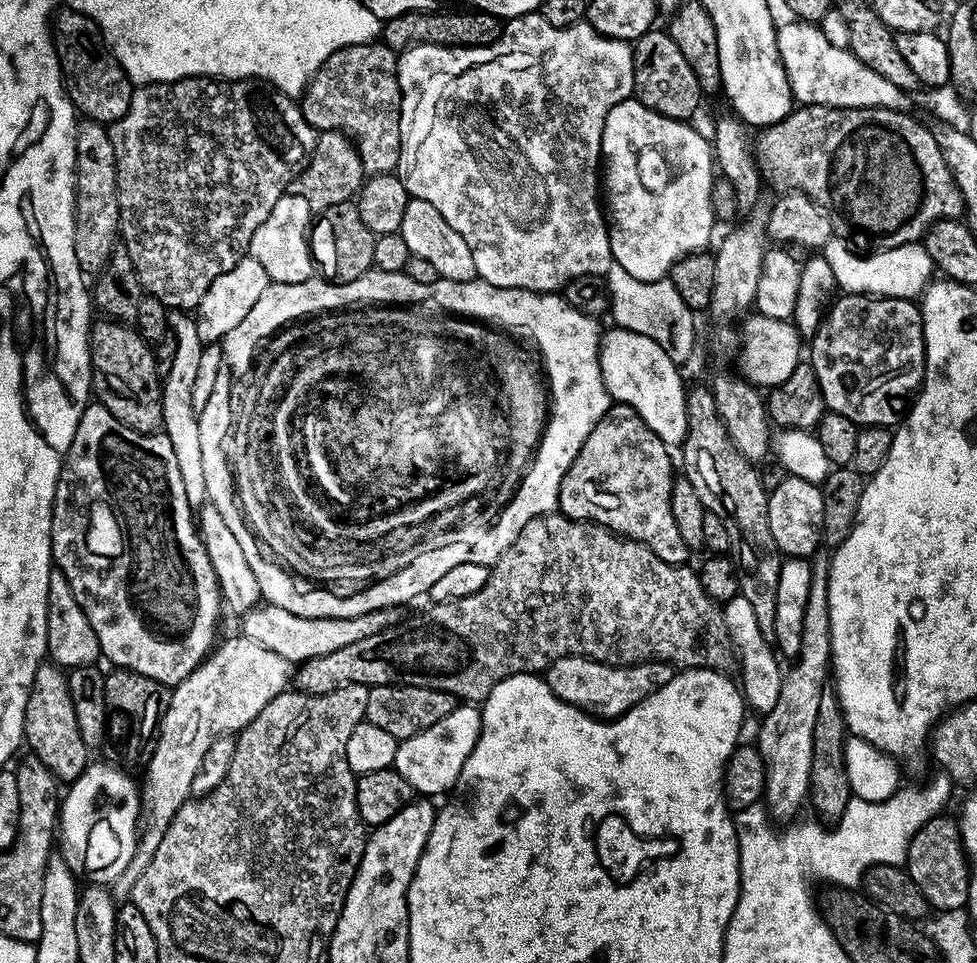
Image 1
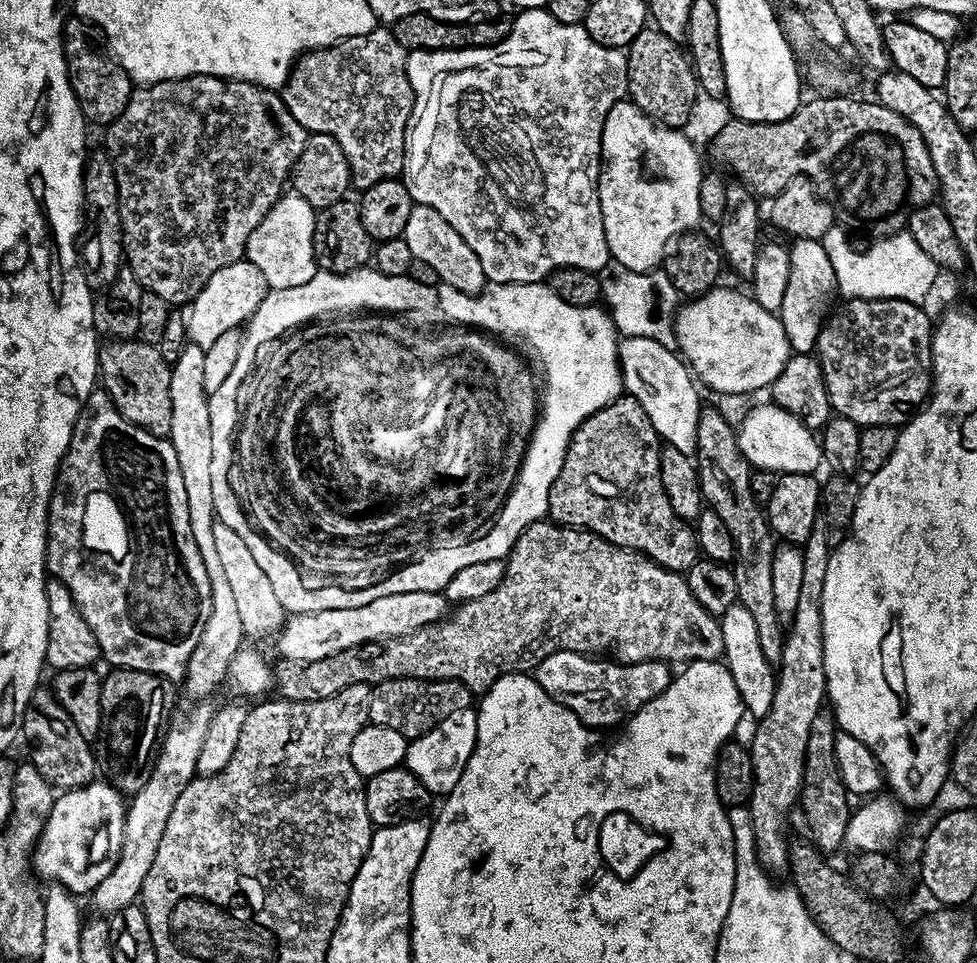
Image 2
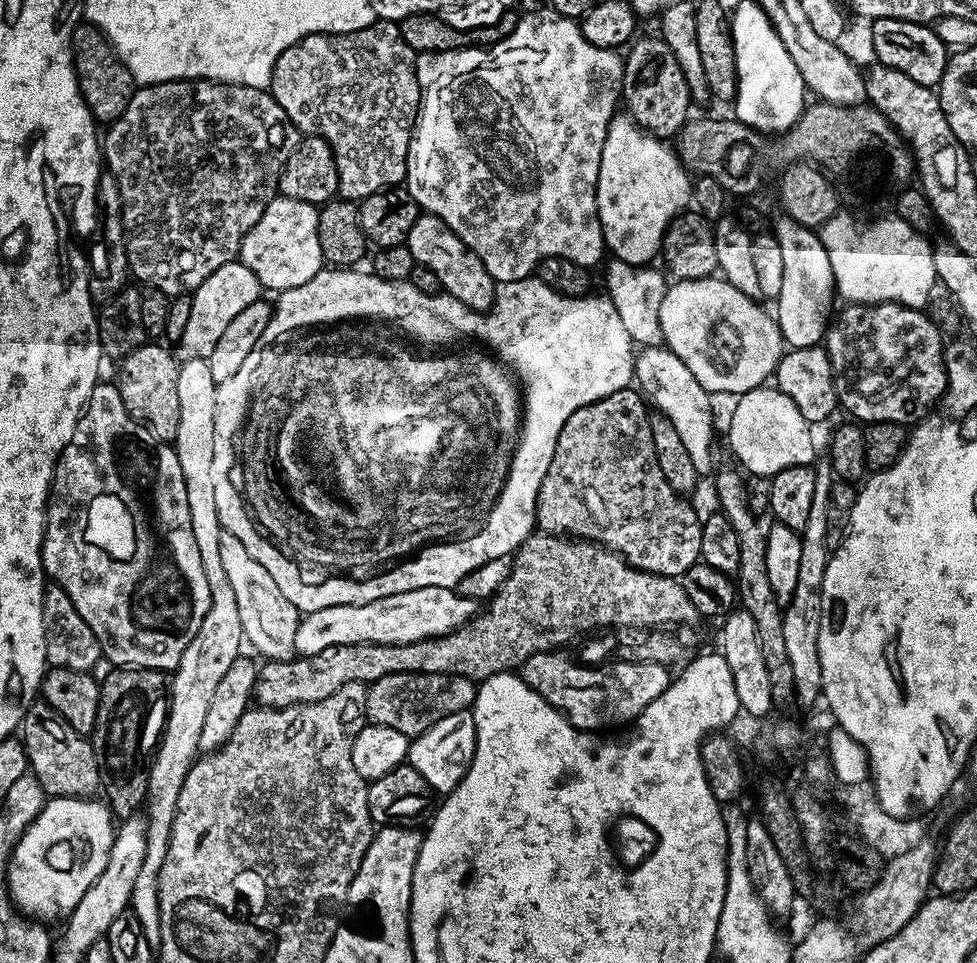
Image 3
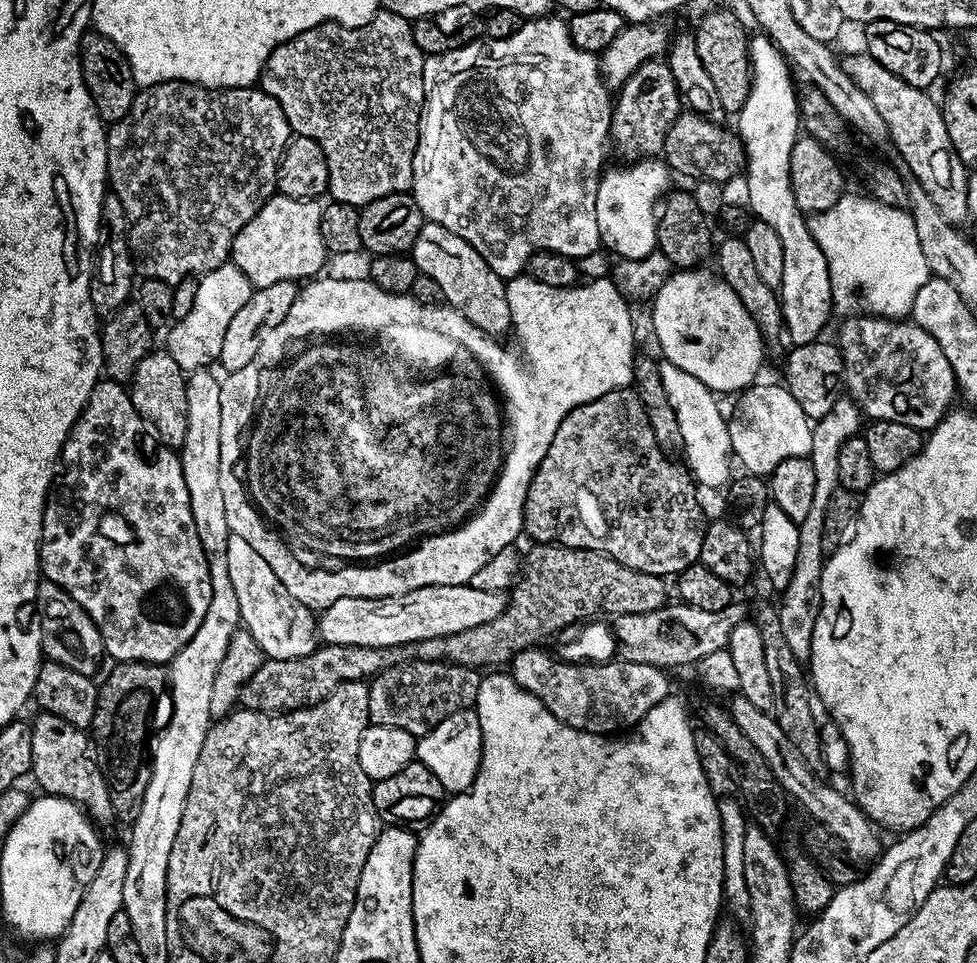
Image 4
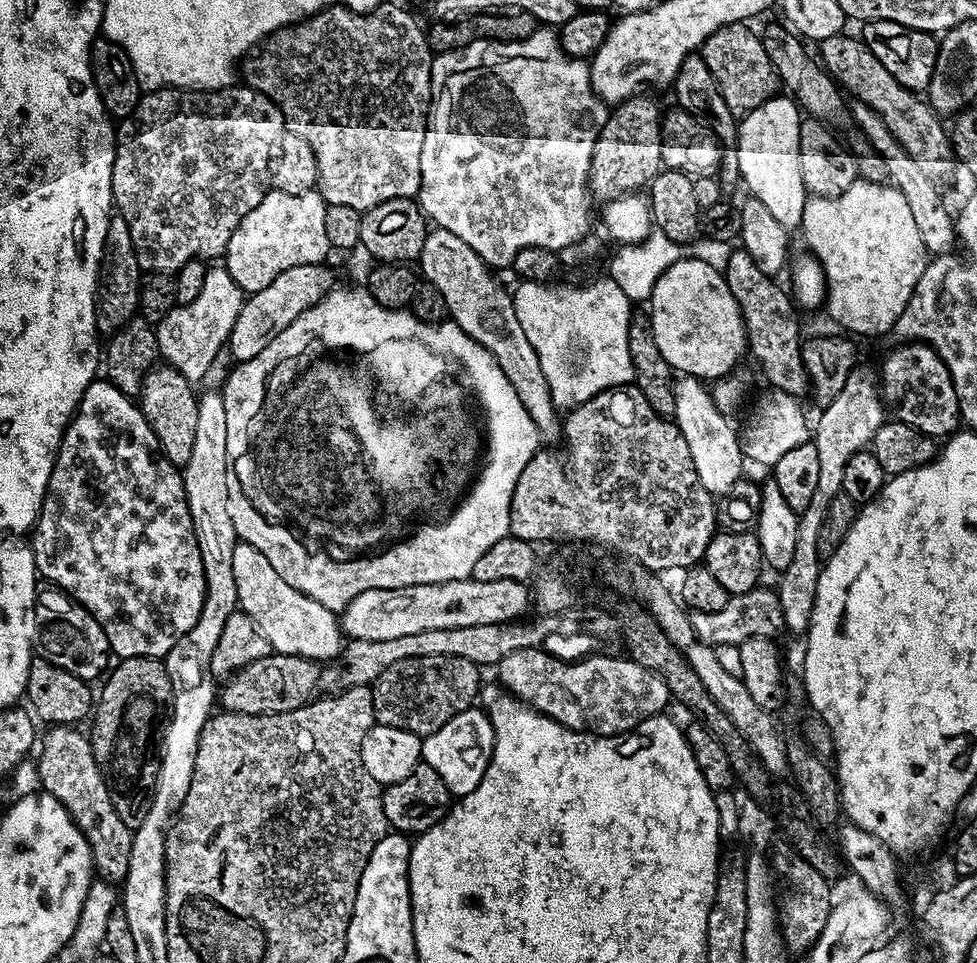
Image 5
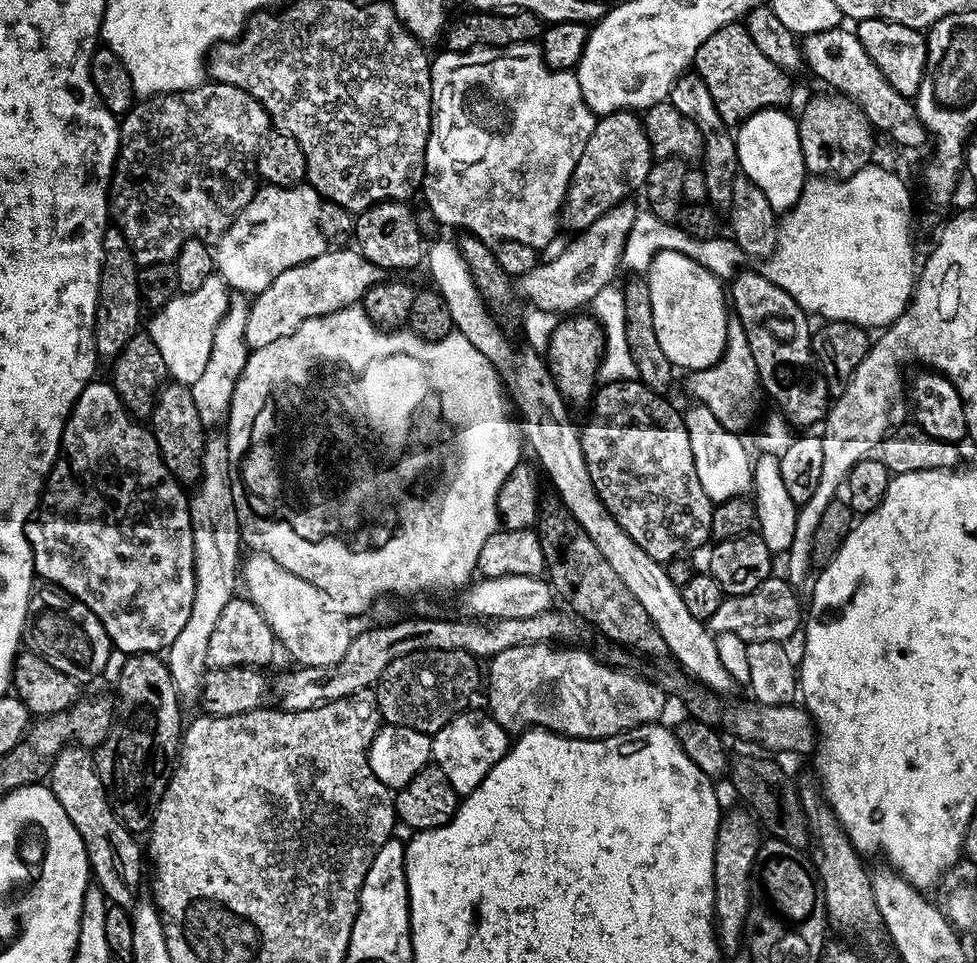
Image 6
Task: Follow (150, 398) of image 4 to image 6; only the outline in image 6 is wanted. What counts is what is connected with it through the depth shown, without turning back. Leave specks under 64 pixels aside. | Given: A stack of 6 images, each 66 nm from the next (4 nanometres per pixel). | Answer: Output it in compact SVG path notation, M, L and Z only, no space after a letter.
M175 382L165 383L156 394L156 405L153 406L150 417L150 431L158 442L162 462L166 462L170 474L180 481L181 485L192 486L200 479L206 439L204 428L206 422L201 418L198 406L194 406L191 387Z

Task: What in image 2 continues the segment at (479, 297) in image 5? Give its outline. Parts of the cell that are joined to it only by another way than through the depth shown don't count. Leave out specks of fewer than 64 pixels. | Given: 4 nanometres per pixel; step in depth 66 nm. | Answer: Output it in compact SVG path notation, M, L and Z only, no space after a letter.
M421 204L413 205L403 237L407 246L410 247L413 259L426 262L428 266L437 270L442 284L448 284L472 295L478 295L485 291L488 281L485 278L485 271L482 269L482 262L479 261L478 254L475 254L474 250L466 245L462 236L446 222L438 210Z

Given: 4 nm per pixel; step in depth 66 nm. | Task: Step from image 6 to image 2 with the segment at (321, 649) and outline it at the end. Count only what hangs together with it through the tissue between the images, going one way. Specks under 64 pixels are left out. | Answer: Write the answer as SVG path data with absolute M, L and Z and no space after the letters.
M219 522L214 526L214 543L226 579L234 586L234 599L238 605L238 615L242 618L245 637L279 633L283 629L286 613L282 602L278 602L278 594L274 594L274 586L270 586L270 578L266 578L266 574L262 574L262 566L254 562L250 546L246 546L246 542L242 542L242 538L238 538L238 534L230 530L230 526Z

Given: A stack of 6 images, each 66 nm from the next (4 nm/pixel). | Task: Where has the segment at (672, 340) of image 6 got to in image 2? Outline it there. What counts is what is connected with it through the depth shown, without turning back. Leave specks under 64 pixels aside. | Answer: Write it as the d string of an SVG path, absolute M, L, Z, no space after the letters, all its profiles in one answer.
M714 286L677 311L677 347L697 379L722 394L767 389L792 355L785 327L777 313L766 310L751 295L720 287Z

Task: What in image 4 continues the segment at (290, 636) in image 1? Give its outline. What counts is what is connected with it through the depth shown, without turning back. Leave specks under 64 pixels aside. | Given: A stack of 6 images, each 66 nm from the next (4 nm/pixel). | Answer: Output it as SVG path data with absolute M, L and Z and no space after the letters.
M470 583L447 584L446 586L422 586L397 596L379 598L338 598L318 616L318 636L324 644L349 644L350 646L370 646L371 648L397 648L399 644L417 644L419 640L429 640L439 636L458 634L486 622L494 622L504 613L508 596L503 591L475 589Z

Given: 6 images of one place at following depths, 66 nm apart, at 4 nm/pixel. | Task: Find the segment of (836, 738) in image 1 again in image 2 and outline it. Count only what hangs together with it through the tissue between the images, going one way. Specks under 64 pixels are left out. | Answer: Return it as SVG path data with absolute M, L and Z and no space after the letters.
M822 710L814 718L806 743L804 783L798 801L798 808L804 811L804 820L808 823L807 835L822 854L836 852L845 847L844 835L854 811L853 805L848 805L850 793L840 779L838 758L834 754L837 731L838 725L831 711Z

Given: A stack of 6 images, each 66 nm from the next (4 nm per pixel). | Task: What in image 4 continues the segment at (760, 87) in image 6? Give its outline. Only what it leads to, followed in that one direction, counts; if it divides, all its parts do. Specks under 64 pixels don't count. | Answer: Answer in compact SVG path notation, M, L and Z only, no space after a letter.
M720 8L717 12L708 12L694 28L698 58L702 58L702 66L706 66L706 74L710 74L714 87L718 90L718 99L722 101L725 113L739 113L746 102L748 92L752 88L752 65L750 63L750 36L744 33L742 25L728 8Z

